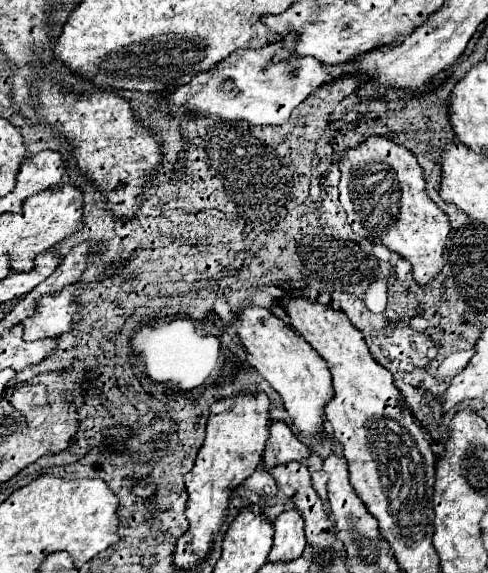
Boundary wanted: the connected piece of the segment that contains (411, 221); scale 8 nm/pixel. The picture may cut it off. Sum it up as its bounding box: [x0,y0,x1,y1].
[339,137,451,285]

